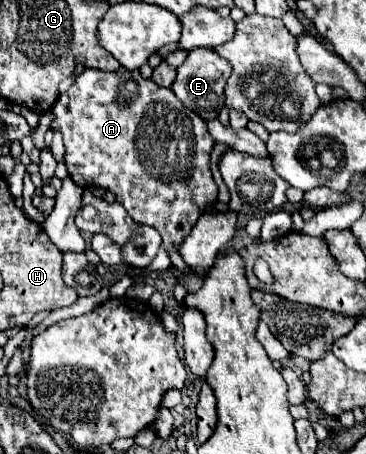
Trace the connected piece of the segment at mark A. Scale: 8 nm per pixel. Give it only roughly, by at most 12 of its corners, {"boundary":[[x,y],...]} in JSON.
{"boundary":[[86,68],[54,122],[82,188],[166,252],[216,200],[206,122],[138,70]]}

